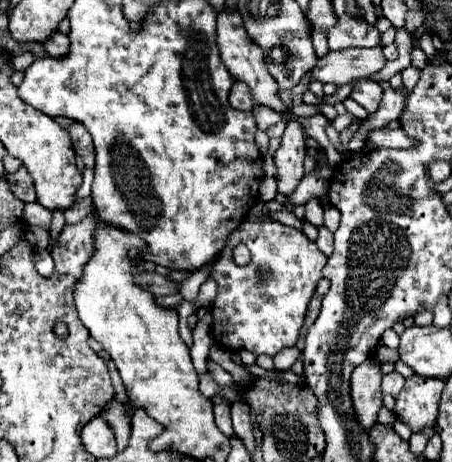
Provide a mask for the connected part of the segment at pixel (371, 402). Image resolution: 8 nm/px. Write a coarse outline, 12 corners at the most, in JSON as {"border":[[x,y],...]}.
{"border":[[376,357],[352,371],[358,421],[370,429],[382,407],[382,371]]}

